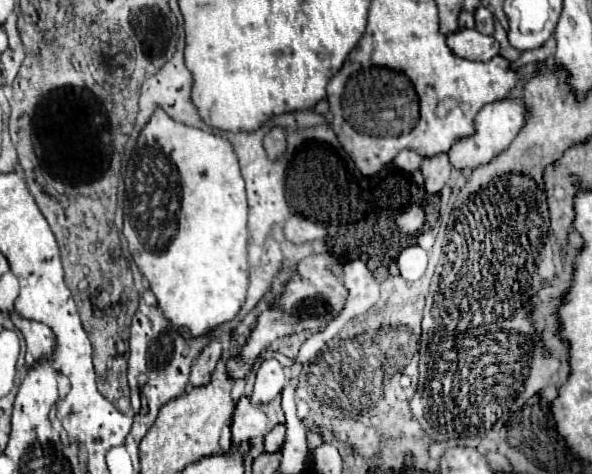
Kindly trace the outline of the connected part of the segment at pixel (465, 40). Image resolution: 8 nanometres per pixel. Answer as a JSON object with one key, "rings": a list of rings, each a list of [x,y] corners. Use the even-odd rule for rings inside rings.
{"rings":[[[468,28],[458,30],[458,34],[450,34],[446,42],[460,58],[468,60],[486,62],[498,56],[500,52],[500,44],[492,36],[484,36],[478,30],[468,30]]]}

